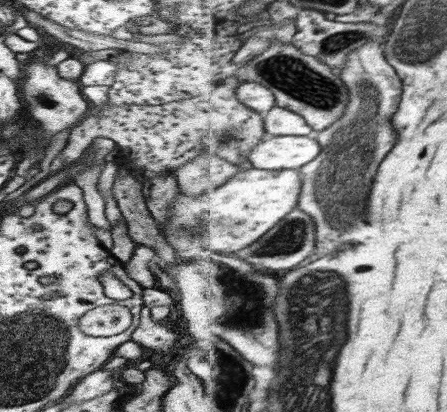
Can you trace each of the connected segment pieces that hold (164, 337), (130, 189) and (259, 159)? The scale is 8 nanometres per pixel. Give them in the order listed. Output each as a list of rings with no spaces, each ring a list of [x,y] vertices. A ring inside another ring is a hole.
[[[143,305],[139,313],[139,325],[133,330],[130,340],[155,353],[165,355],[165,352],[173,346],[177,339],[163,323],[151,321],[149,310]]]
[[[116,173],[113,179],[110,194],[116,202],[118,209],[122,215],[123,221],[126,224],[129,238],[138,245],[145,245],[155,250],[156,261],[158,266],[167,266],[176,262],[175,250],[171,248],[159,233],[158,222],[151,217],[147,207],[145,207],[143,196],[141,195],[142,183],[135,182],[132,173],[124,177],[118,177]]]
[[[270,136],[249,155],[253,167],[263,170],[300,169],[323,152],[319,140],[310,136]]]

